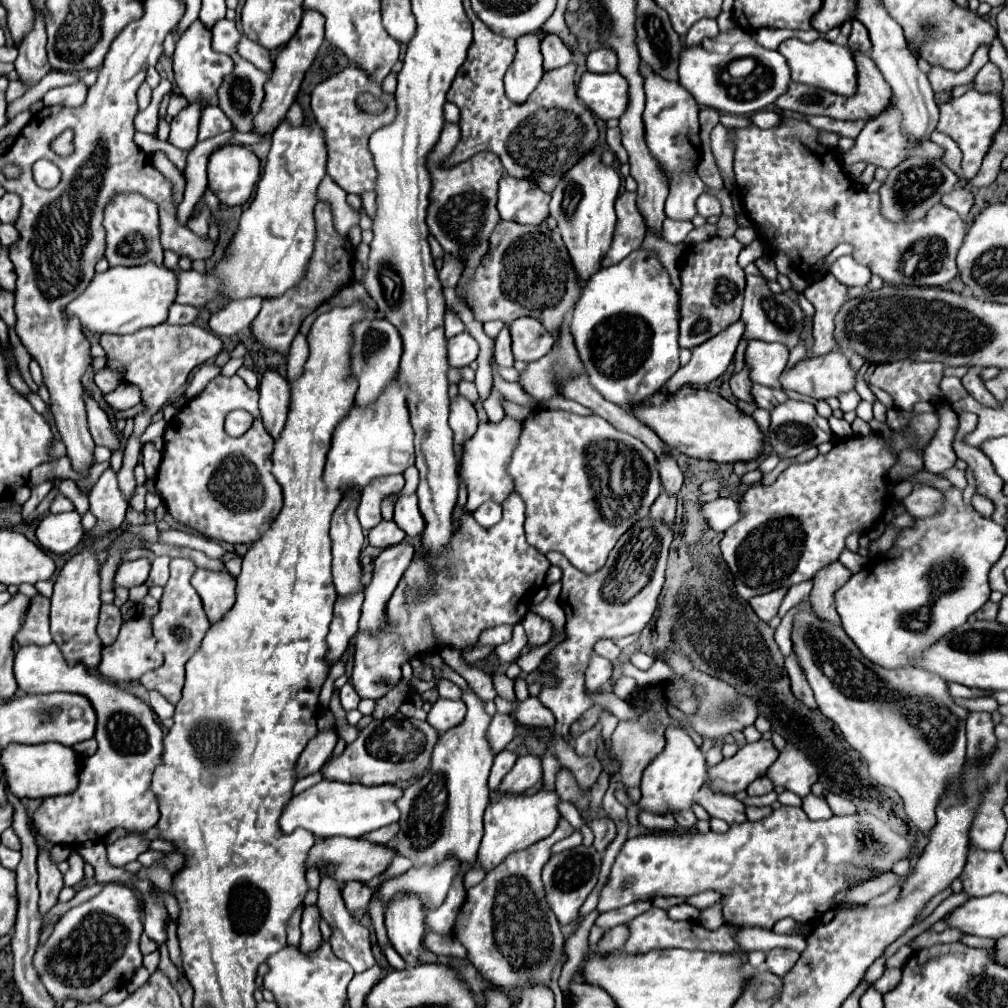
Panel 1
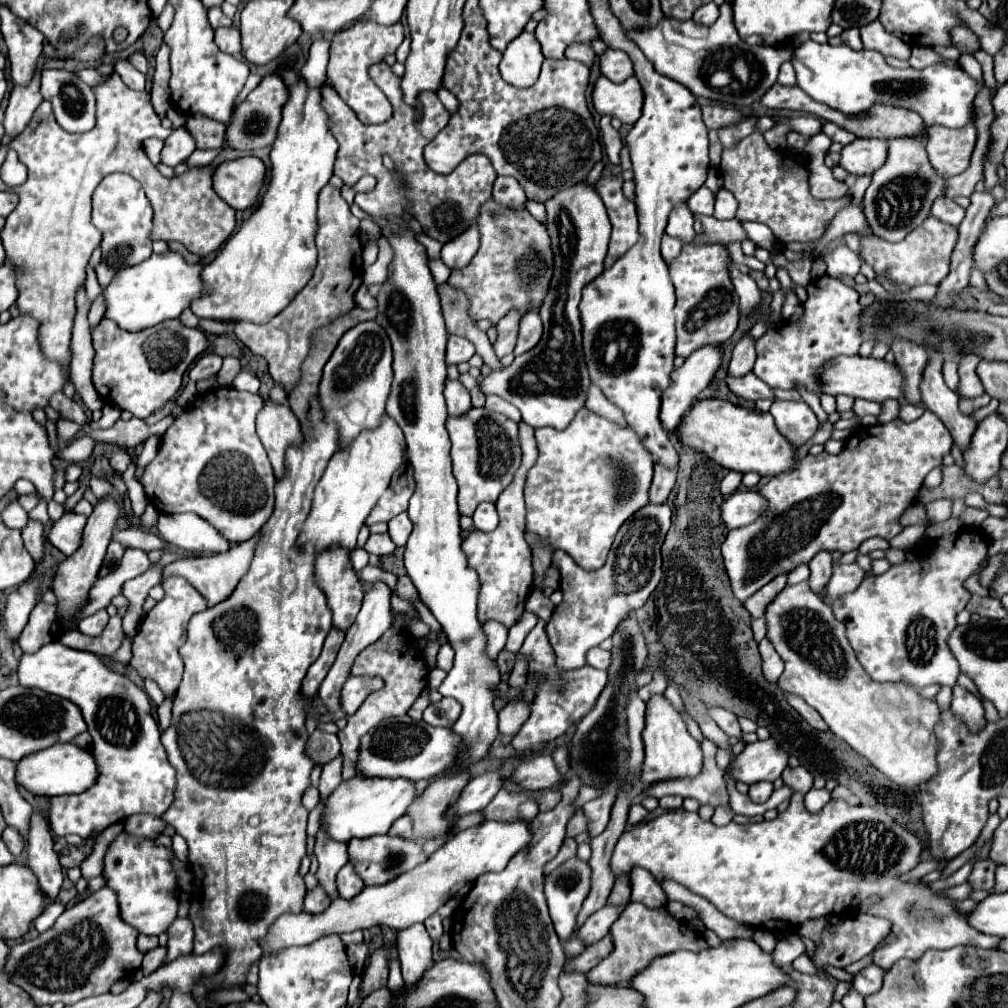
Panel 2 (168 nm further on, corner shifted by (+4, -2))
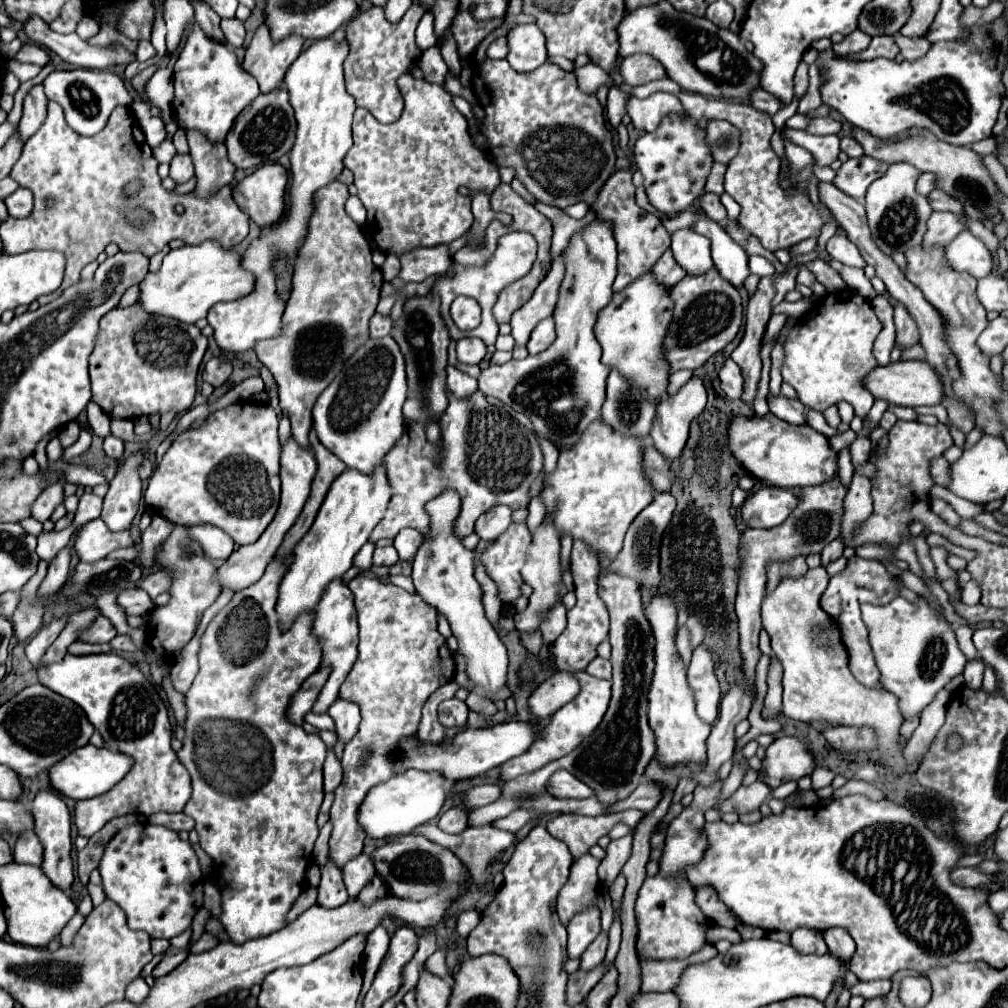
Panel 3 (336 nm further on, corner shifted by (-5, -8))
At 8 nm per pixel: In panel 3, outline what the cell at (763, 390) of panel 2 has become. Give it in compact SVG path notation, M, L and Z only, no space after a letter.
M727 358L725 364L721 366L719 380L721 380L721 388L729 398L739 398L743 394L743 376L739 366L731 358Z

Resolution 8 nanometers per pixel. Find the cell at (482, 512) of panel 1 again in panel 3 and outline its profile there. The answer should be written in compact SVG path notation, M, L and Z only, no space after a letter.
M493 506L489 508L489 512L481 514L475 522L475 534L483 540L483 542L493 542L497 540L511 524L511 508L509 506Z

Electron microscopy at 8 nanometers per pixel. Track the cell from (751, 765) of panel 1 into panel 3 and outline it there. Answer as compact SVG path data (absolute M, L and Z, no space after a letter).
M783 736L767 748L759 776L765 784L777 788L783 782L809 776L813 770L815 760L809 748L805 748L805 744L801 744L801 740L797 740L795 736Z

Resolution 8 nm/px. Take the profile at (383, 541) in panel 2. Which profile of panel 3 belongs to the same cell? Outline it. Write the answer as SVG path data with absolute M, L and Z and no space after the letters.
M393 546L387 548L375 548L373 552L373 566L393 566L399 560Z

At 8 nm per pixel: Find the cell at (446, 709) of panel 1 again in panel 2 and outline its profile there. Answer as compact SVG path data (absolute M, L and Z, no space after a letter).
M442 698L424 710L424 722L432 726L452 726L460 716L460 704L452 698Z

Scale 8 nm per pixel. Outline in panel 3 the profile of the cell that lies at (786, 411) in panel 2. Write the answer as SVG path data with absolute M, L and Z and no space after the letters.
M767 394L767 406L769 406L769 412L775 414L777 418L789 422L789 424L803 424L805 422L805 406L793 398L785 398L781 394L773 396L773 394Z

